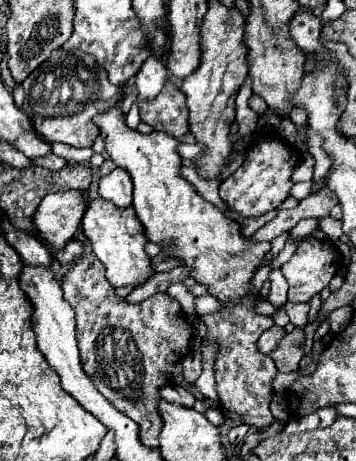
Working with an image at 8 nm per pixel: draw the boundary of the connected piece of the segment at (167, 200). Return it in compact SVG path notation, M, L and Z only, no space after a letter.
M120 106L108 110L94 118L100 128L100 136L106 142L106 152L116 166L128 170L134 182L134 210L144 226L144 236L166 252L166 260L180 260L180 266L190 270L190 276L208 288L208 294L218 298L224 306L214 314L200 316L206 326L204 340L218 346L214 372L216 372L216 392L224 416L240 420L242 424L262 428L272 424L270 400L272 400L272 380L276 376L276 366L270 356L258 352L256 340L264 330L274 326L272 316L256 314L256 296L250 290L250 282L266 252L270 242L250 242L238 230L238 226L226 218L214 204L206 202L192 188L190 182L180 178L180 156L176 152L176 142L168 134L152 132L140 134L130 130L124 122Z

